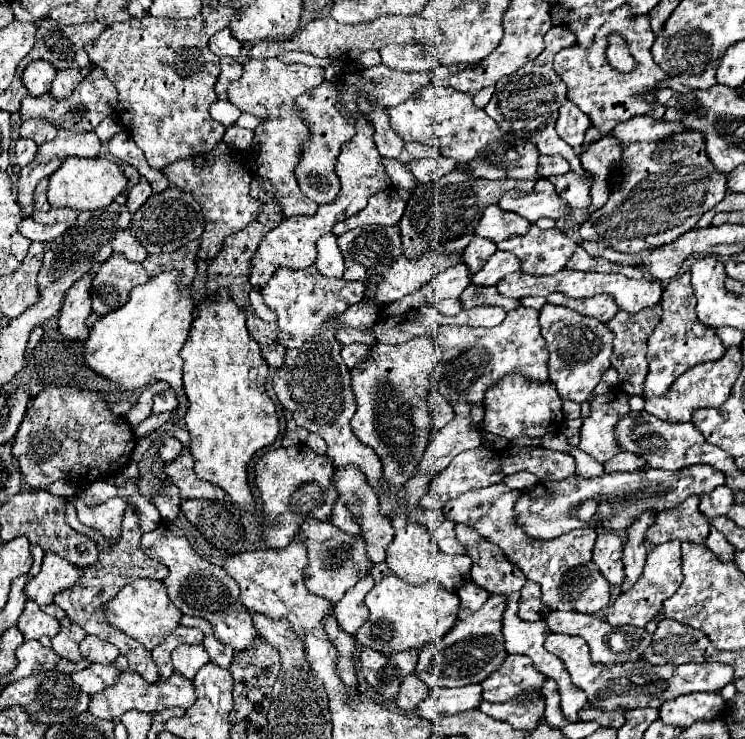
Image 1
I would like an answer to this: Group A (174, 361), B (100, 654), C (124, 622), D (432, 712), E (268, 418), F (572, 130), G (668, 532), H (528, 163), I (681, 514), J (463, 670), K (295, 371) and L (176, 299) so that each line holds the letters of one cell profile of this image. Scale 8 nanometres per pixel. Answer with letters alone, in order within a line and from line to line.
A L
B
C
D
E
F
G I
H
J
K

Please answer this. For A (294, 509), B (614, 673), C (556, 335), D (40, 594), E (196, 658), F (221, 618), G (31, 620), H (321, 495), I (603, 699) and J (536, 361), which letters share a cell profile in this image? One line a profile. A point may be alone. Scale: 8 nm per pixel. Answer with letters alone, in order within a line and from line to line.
A H
B I
C
D
E
F
G
J

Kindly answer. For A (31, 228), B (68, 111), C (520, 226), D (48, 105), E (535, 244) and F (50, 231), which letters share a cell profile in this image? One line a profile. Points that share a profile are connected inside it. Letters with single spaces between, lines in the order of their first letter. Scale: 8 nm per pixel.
A F
B D
C
E

